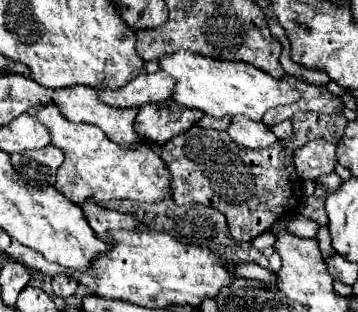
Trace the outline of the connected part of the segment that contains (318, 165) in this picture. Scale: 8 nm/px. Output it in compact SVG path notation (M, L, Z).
M316 139L300 147L294 155L294 167L302 179L318 179L334 171L336 145Z

